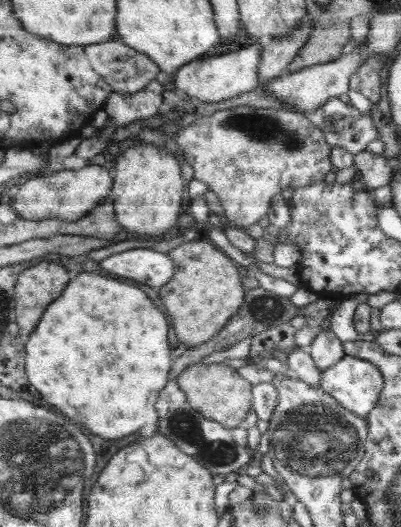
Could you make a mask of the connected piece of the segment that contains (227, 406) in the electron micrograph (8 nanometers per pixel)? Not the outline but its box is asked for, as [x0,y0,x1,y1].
[176,363,252,429]

